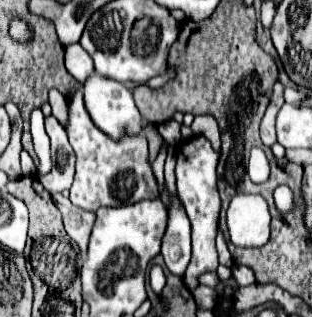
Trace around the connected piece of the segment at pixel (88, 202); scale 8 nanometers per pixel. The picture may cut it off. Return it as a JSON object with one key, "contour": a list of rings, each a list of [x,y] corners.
{"contour":[[[79,89],[67,93],[65,99],[69,107],[69,121],[65,129],[71,147],[77,153],[77,173],[69,197],[71,203],[85,211],[95,213],[99,207],[121,207],[143,199],[155,199],[157,183],[149,165],[145,135],[133,135],[133,137],[127,135],[121,141],[119,139],[115,141],[109,135],[103,135],[99,127],[95,127],[95,123],[87,115],[87,109],[83,105],[83,93]]]}

